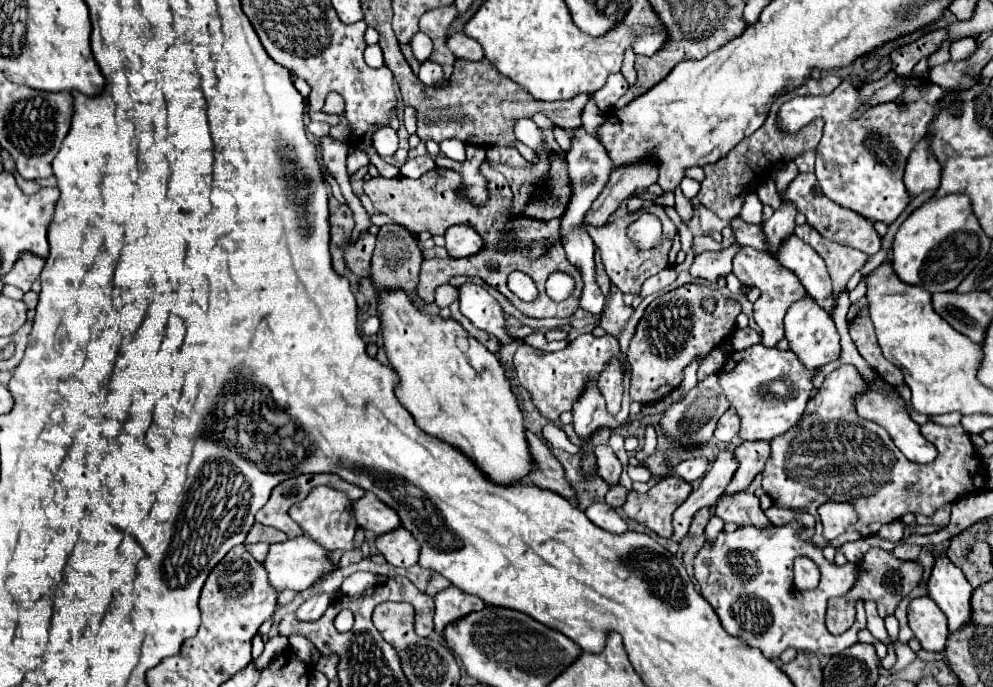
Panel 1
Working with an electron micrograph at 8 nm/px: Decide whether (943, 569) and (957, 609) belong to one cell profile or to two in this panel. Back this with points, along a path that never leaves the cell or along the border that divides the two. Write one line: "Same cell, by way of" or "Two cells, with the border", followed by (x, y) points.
Same cell, by way of (953, 589)

